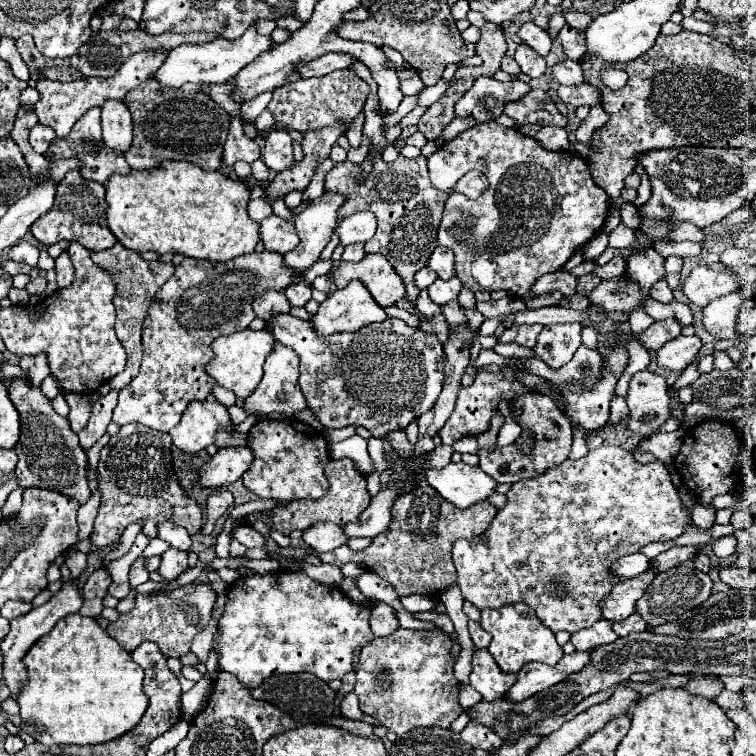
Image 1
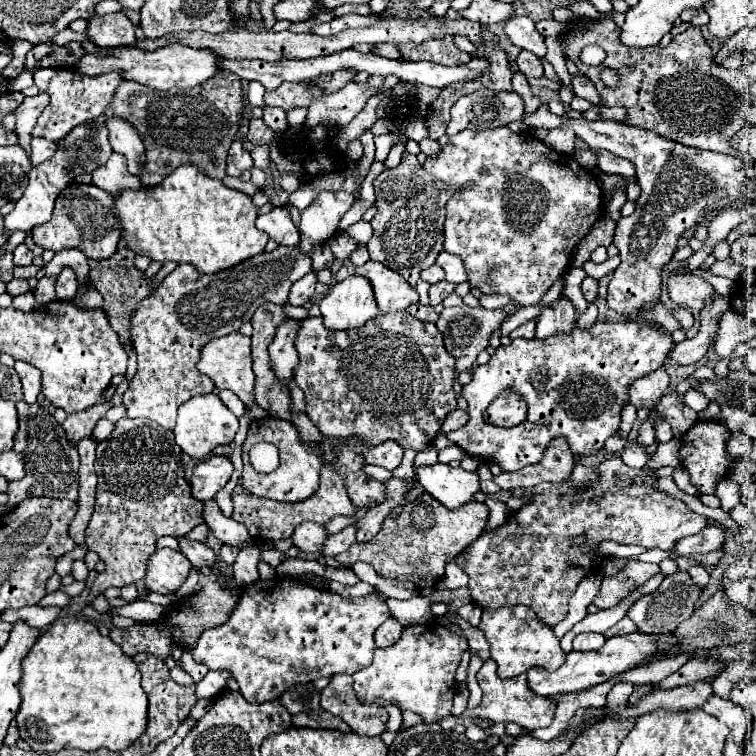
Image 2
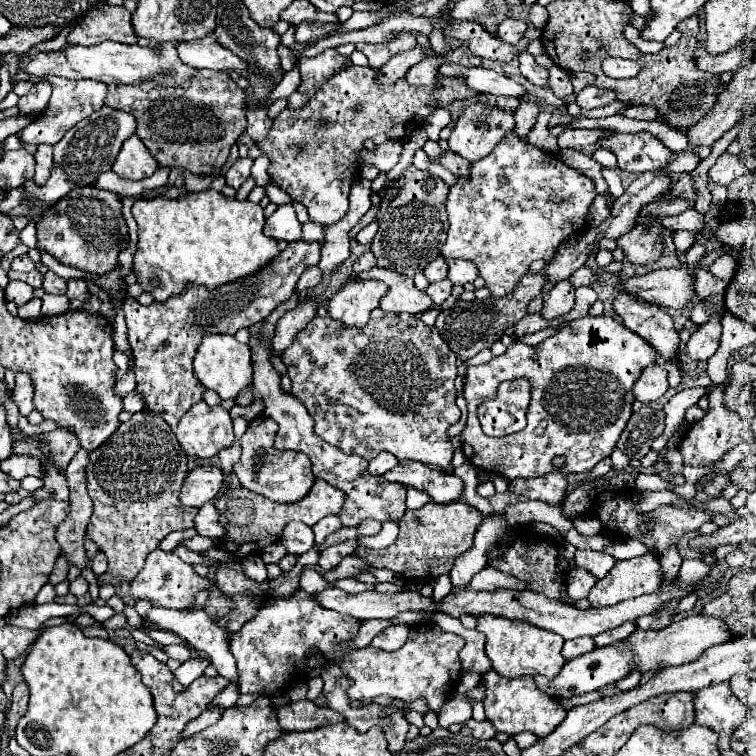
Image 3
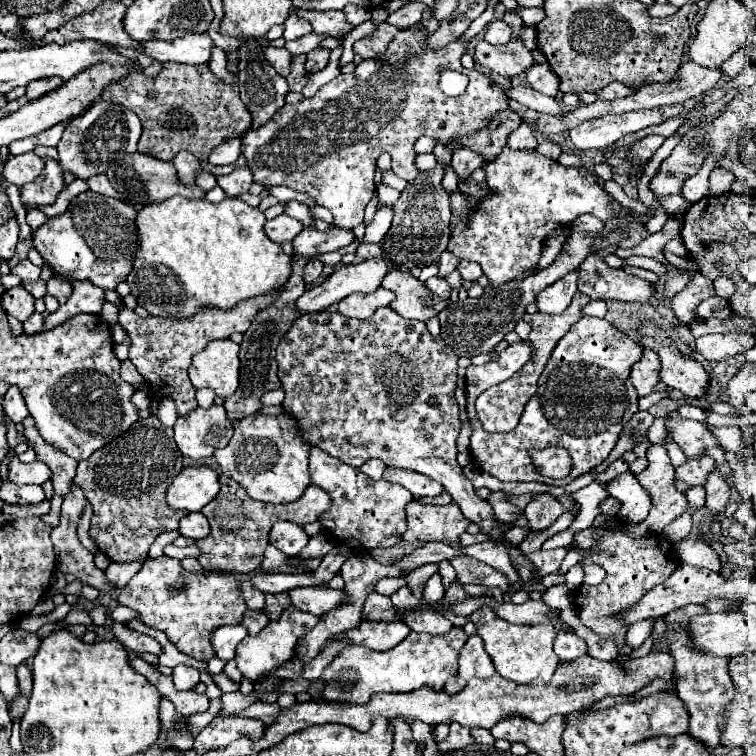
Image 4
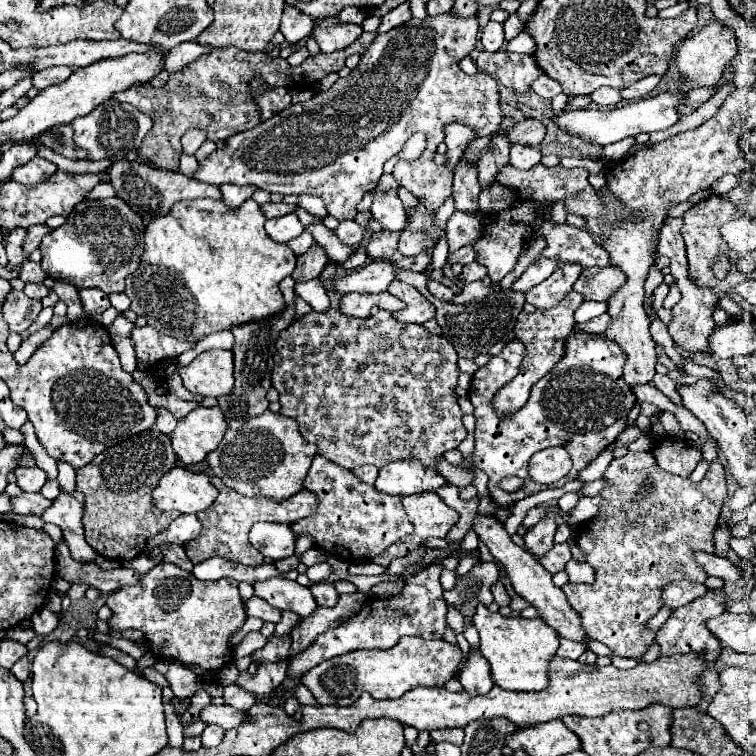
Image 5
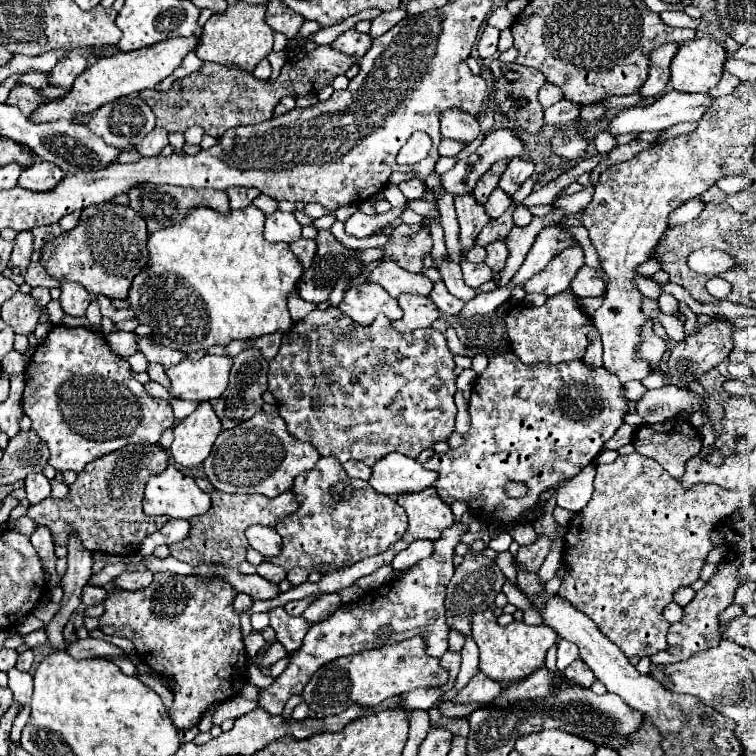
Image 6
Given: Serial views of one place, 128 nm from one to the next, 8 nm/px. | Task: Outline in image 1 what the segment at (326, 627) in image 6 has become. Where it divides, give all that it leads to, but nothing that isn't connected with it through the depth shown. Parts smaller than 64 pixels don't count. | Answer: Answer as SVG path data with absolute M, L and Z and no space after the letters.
M378 602L372 610L370 628L372 628L374 636L388 636L388 634L396 632L398 630L398 618L396 618L394 610L388 604Z

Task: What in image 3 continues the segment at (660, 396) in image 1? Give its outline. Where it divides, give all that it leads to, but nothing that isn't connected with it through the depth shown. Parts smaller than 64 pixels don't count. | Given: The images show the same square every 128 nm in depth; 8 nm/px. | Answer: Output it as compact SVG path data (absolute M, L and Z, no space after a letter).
M650 364L642 370L634 384L634 396L640 402L650 402L660 398L668 390L668 372L660 364Z

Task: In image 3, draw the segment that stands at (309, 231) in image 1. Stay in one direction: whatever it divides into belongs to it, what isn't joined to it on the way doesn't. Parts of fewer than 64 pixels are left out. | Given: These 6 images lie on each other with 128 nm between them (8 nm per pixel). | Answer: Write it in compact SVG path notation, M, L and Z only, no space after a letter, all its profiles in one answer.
M352 66L348 70L336 72L302 108L282 110L268 132L268 136L256 146L262 154L270 158L268 176L274 180L276 186L280 186L284 192L288 192L296 202L302 202L308 208L308 214L312 222L322 226L332 226L338 220L342 220L348 212L348 194L358 174L358 152L364 148L364 140L374 138L378 134L386 134L390 140L404 140L414 128L422 126L422 122L434 114L438 108L446 108L454 100L468 100L476 96L478 92L470 88L462 76L456 78L456 82L450 82L450 88L418 88L408 84L404 78L396 80L394 84L378 84L378 72L370 66Z

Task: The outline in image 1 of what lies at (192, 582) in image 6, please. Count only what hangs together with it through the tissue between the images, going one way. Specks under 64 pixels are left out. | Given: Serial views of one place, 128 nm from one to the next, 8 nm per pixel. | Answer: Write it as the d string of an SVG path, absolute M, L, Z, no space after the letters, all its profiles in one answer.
M168 548L160 558L162 560L158 566L158 574L162 576L162 582L172 582L182 572L188 570L188 554L186 552L180 552L176 548Z

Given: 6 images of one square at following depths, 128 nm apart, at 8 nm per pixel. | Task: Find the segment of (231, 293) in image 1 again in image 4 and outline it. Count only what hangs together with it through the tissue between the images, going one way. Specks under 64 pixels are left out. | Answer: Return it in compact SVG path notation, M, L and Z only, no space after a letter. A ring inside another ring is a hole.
M328 226L324 232L316 228L306 228L302 230L294 244L294 256L316 256L322 252L334 252L338 248L344 248L356 240L352 230L340 228L340 226ZM270 292L268 296L258 296L246 302L236 304L236 308L228 312L214 312L214 308L206 308L204 312L196 314L192 320L160 320L160 318L136 318L136 314L128 308L120 312L120 326L128 332L132 338L130 356L128 360L136 366L136 370L144 376L144 380L152 386L152 392L158 396L170 396L176 406L178 414L186 416L190 410L198 406L196 402L196 388L192 388L188 380L188 364L192 362L192 356L206 348L210 340L228 338L234 332L244 332L248 328L252 314L258 312L258 308L264 308L264 304L270 304L276 300L278 292Z

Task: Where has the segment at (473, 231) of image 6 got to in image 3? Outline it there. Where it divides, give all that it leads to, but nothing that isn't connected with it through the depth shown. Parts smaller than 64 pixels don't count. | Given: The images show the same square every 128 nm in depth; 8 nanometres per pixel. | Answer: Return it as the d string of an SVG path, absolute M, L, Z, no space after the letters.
M476 102L458 118L452 136L448 138L448 150L468 162L482 160L512 128L514 114Z

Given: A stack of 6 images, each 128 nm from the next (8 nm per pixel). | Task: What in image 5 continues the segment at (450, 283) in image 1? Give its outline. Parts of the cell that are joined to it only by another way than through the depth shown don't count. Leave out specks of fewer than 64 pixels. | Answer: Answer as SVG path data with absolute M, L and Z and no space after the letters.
M434 280L428 282L428 290L430 290L430 294L434 294L436 298L440 298L444 302L450 302L454 298L454 290L452 288L448 288L448 286L440 284L440 282L434 282Z

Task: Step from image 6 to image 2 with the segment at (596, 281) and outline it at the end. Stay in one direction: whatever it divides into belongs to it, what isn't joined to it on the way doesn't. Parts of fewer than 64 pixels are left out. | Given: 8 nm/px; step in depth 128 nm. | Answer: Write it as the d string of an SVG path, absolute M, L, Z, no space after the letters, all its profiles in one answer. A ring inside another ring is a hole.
M692 272L672 274L666 282L666 288L672 302L692 312L700 312L706 304L706 298L712 296L714 292L712 284L708 284L700 274L692 274ZM558 278L558 280L548 288L548 292L542 296L542 306L548 306L550 302L558 300L558 298L562 296L562 290L564 290L564 278Z

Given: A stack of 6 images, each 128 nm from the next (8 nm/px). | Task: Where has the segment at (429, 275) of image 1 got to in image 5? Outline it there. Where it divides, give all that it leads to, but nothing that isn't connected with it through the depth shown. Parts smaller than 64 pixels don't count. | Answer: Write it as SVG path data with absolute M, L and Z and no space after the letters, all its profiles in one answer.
M462 246L460 250L456 250L454 254L450 254L450 264L470 264L476 260L476 250L472 246Z

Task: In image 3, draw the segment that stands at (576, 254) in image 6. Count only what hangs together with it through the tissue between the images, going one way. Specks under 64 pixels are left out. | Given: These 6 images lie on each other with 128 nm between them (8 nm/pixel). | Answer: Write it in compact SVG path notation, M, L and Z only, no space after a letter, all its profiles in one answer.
M562 280L550 292L544 294L544 308L540 314L546 320L552 320L556 316L568 314L572 306L574 306L574 286L570 284L570 280Z

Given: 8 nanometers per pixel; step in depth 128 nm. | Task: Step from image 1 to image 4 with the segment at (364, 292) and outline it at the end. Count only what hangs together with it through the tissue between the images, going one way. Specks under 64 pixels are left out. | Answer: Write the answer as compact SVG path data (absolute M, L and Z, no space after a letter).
M378 288L372 294L360 294L360 292L356 292L356 294L346 296L338 304L338 312L344 314L344 316L348 316L348 318L360 318L360 320L364 320L364 318L370 318L376 308L390 306L394 298L396 298L394 292L390 292L386 288Z

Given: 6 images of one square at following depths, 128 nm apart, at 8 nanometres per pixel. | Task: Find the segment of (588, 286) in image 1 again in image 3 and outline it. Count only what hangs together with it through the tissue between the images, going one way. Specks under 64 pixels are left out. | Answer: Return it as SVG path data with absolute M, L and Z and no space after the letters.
M576 288L576 304L572 308L572 318L582 318L588 314L590 306L598 300L592 288Z

